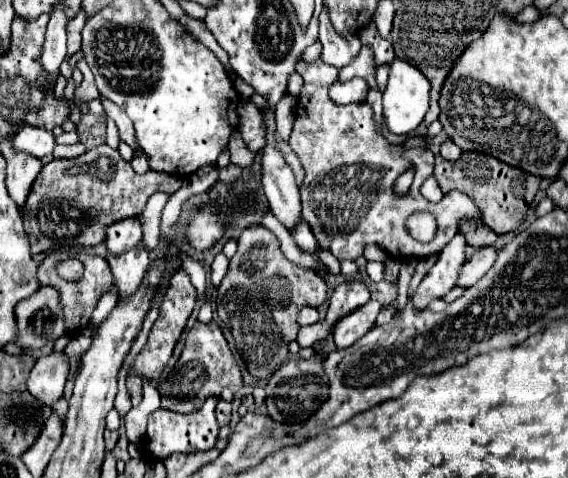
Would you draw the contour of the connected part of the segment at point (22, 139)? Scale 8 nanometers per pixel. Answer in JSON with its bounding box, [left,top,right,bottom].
[13,124,55,164]

